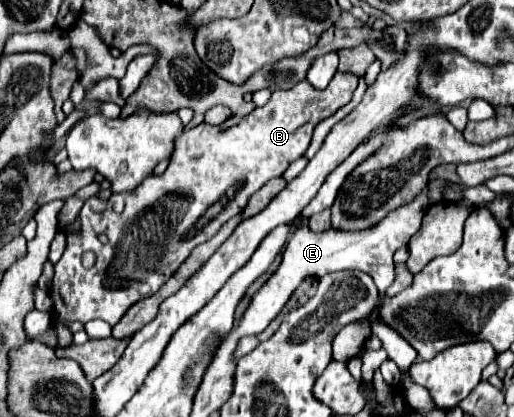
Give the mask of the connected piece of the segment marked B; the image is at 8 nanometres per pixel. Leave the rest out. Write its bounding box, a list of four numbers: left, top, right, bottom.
[49,71,359,347]

